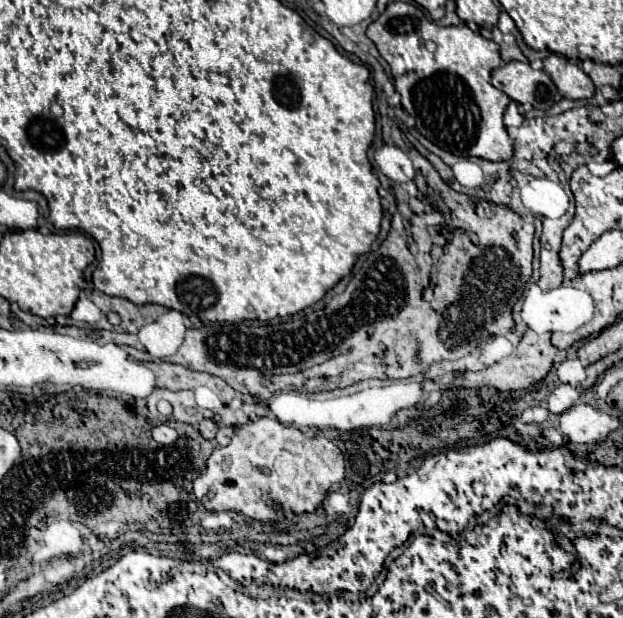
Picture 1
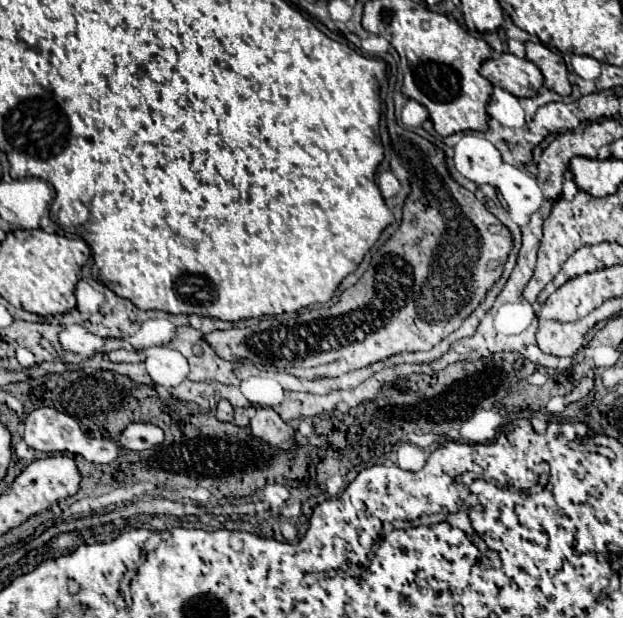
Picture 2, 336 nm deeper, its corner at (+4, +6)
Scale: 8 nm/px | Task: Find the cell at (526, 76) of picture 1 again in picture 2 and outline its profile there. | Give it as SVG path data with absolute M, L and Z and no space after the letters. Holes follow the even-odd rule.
M501 54L497 58L485 60L479 74L493 86L503 88L517 98L535 96L543 84L541 70L533 62L517 58L513 54Z

